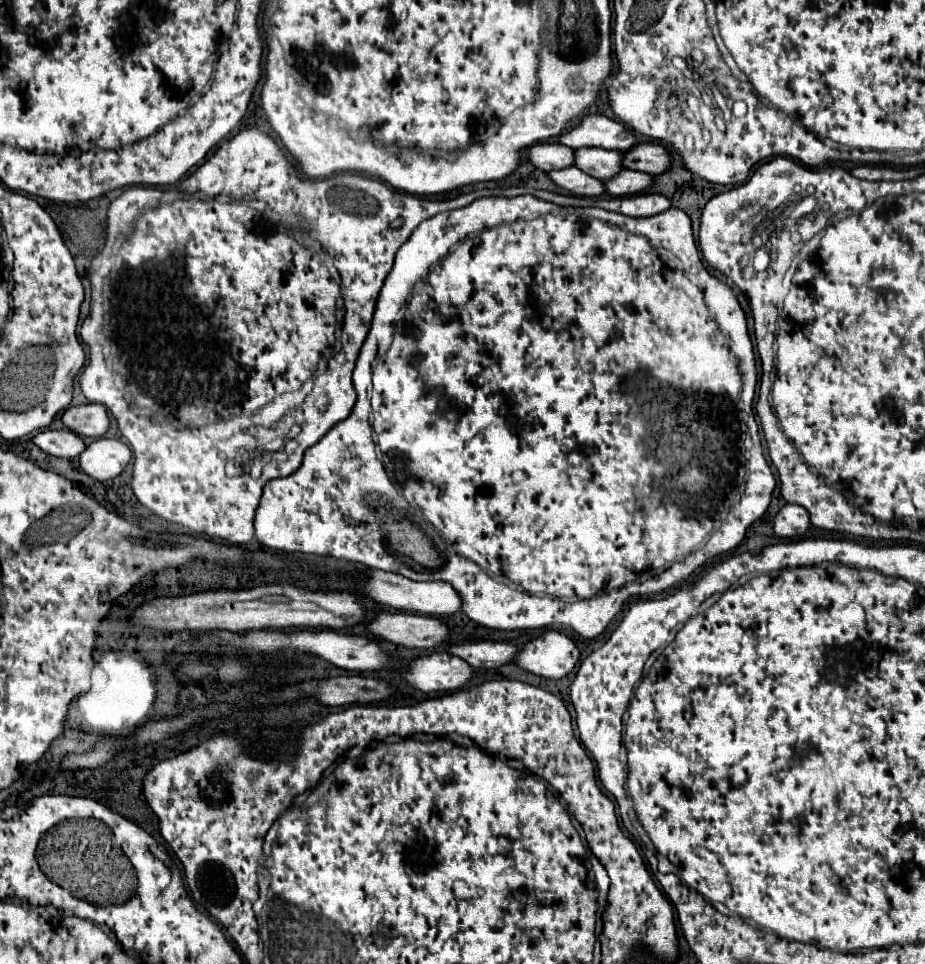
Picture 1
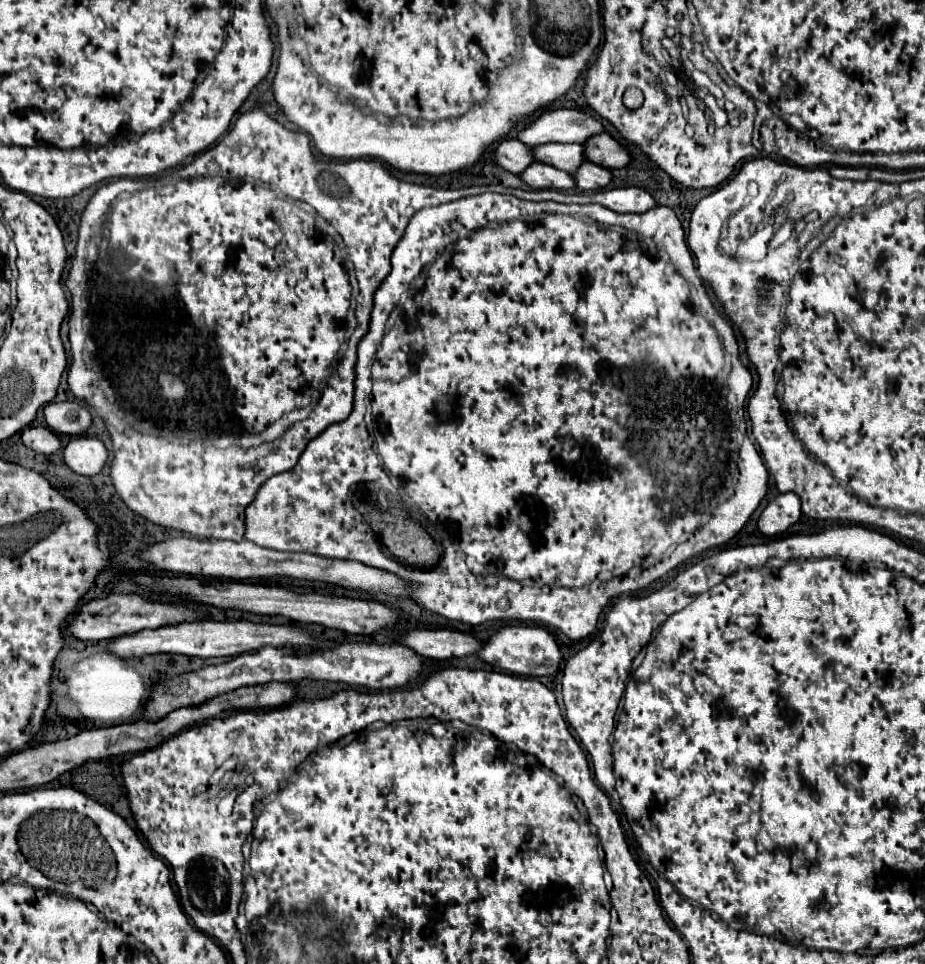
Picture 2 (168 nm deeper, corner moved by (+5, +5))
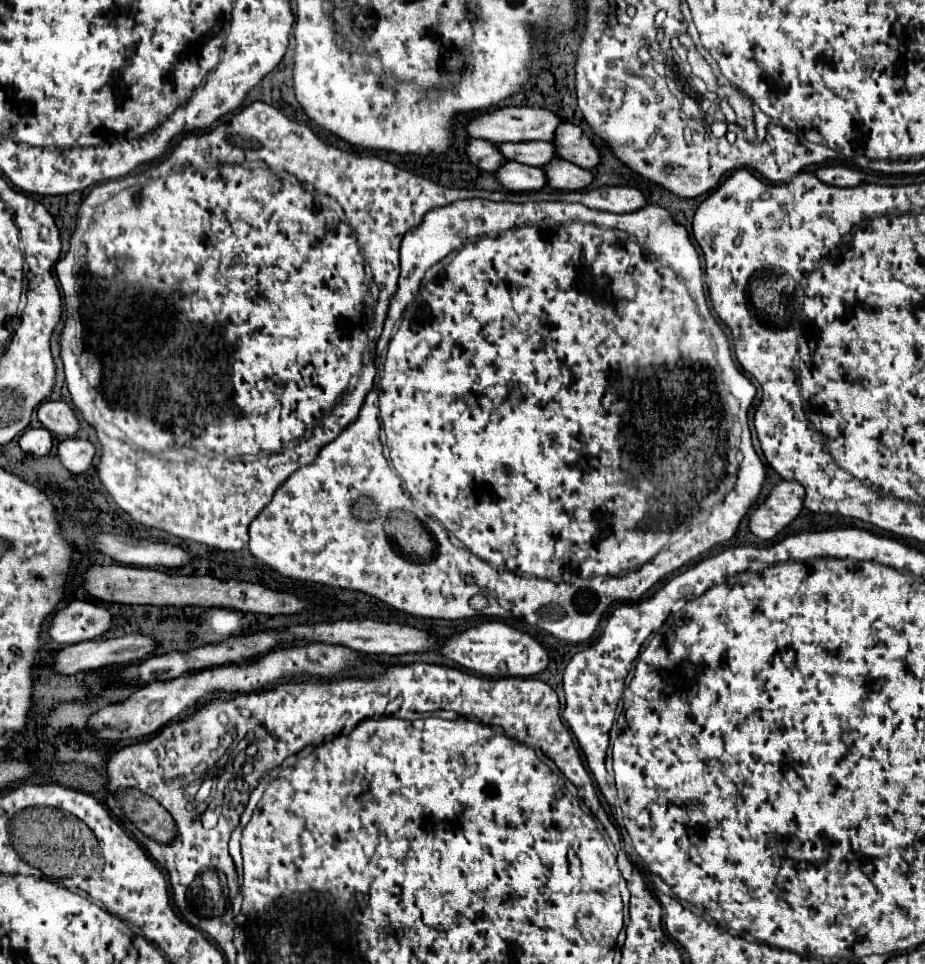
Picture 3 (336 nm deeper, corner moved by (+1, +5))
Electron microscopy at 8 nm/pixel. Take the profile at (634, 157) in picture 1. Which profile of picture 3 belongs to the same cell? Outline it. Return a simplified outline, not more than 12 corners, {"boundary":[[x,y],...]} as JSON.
{"boundary":[[570,122],[556,130],[558,156],[582,168],[600,164],[600,150]]}

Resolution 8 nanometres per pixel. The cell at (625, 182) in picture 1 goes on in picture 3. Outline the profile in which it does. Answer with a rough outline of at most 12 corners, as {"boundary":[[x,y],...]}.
{"boundary":[[568,160],[544,168],[548,186],[584,190],[594,174]]}

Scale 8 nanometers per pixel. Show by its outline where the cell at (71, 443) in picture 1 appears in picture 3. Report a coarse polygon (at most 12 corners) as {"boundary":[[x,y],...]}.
{"boundary":[[30,428],[20,436],[20,448],[32,456],[52,450],[46,428]]}

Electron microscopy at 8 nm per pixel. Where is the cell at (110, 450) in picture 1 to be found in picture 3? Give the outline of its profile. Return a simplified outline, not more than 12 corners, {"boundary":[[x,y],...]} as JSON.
{"boundary":[[66,438],[58,456],[72,474],[92,466],[96,446],[90,440]]}

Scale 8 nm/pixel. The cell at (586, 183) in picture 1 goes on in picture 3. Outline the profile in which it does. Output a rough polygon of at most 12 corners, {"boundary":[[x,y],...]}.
{"boundary":[[506,162],[496,172],[504,188],[536,192],[548,182],[542,168]]}

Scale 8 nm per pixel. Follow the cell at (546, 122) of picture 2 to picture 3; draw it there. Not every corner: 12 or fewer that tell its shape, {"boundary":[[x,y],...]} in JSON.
{"boundary":[[498,108],[468,124],[472,138],[552,140],[564,120],[544,108]]}

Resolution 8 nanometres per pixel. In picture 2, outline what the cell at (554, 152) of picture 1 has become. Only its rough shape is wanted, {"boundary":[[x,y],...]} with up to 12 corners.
{"boundary":[[502,140],[492,154],[494,164],[520,174],[532,164],[526,144]]}

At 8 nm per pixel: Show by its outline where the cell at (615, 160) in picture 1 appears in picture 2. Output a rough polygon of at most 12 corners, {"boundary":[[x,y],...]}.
{"boundary":[[542,144],[536,162],[574,172],[584,162],[582,144]]}

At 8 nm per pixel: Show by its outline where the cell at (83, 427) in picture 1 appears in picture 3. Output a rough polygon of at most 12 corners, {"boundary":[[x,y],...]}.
{"boundary":[[46,400],[38,420],[52,434],[74,436],[80,422],[66,402]]}

